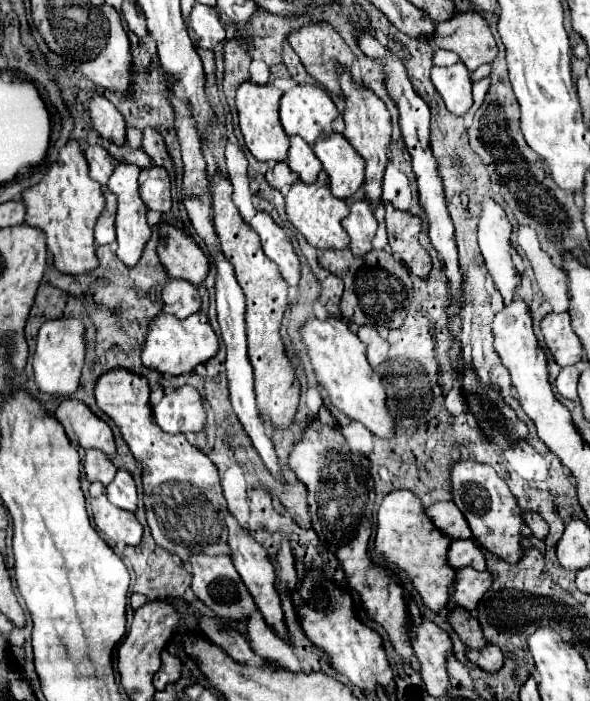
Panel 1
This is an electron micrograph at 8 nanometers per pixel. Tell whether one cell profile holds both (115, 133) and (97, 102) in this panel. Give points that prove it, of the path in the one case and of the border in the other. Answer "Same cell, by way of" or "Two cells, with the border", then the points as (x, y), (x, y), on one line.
Same cell, by way of (116, 129)

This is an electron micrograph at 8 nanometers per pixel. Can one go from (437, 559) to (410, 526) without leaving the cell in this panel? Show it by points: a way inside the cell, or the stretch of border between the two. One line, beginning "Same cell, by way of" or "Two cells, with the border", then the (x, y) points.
Same cell, by way of (417, 547)

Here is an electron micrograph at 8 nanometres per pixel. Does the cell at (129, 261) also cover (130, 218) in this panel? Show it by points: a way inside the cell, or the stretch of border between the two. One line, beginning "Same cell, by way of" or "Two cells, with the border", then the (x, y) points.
Same cell, by way of (133, 240)

